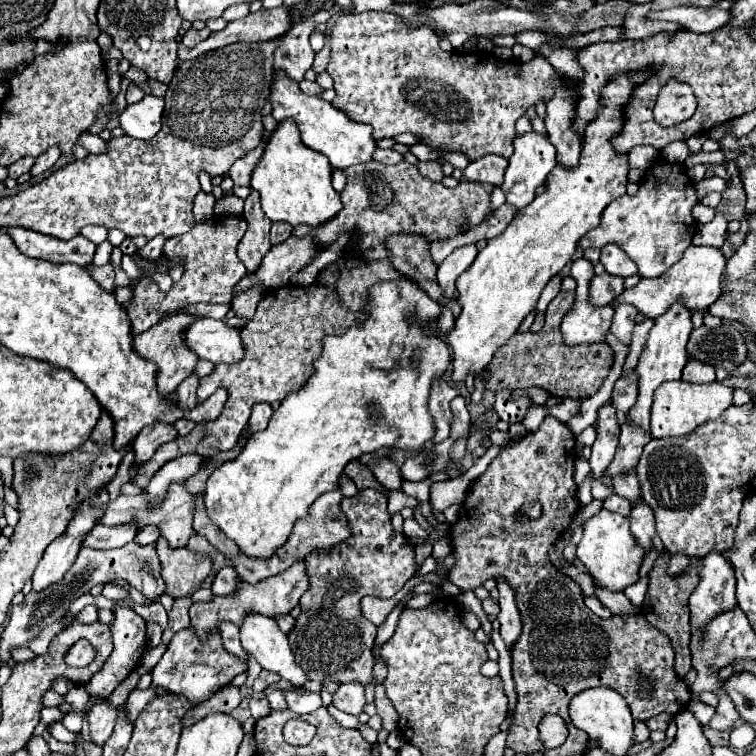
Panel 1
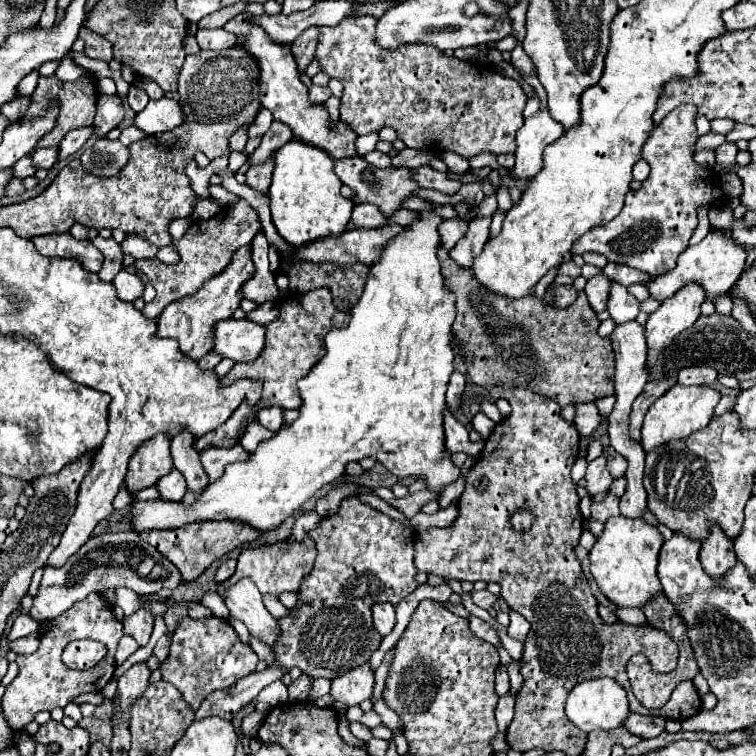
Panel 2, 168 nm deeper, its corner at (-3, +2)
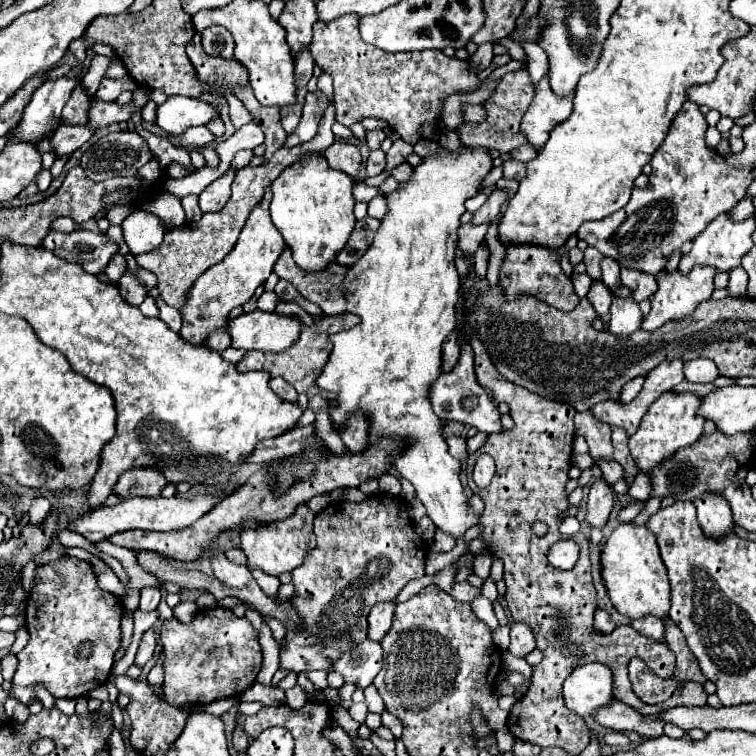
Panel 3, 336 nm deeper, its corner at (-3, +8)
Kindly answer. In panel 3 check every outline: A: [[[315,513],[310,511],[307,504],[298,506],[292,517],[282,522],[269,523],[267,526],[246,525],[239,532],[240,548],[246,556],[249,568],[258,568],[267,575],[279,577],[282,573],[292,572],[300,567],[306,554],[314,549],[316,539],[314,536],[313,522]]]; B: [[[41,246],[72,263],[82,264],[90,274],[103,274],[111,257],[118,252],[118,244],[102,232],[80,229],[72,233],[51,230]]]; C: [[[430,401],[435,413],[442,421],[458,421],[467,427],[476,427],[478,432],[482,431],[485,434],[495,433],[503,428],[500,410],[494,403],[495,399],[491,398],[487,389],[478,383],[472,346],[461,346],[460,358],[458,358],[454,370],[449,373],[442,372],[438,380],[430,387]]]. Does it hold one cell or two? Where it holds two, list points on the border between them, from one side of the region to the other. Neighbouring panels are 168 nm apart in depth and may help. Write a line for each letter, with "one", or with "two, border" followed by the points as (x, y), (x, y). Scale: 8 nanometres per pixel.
A: one
B: one
C: one

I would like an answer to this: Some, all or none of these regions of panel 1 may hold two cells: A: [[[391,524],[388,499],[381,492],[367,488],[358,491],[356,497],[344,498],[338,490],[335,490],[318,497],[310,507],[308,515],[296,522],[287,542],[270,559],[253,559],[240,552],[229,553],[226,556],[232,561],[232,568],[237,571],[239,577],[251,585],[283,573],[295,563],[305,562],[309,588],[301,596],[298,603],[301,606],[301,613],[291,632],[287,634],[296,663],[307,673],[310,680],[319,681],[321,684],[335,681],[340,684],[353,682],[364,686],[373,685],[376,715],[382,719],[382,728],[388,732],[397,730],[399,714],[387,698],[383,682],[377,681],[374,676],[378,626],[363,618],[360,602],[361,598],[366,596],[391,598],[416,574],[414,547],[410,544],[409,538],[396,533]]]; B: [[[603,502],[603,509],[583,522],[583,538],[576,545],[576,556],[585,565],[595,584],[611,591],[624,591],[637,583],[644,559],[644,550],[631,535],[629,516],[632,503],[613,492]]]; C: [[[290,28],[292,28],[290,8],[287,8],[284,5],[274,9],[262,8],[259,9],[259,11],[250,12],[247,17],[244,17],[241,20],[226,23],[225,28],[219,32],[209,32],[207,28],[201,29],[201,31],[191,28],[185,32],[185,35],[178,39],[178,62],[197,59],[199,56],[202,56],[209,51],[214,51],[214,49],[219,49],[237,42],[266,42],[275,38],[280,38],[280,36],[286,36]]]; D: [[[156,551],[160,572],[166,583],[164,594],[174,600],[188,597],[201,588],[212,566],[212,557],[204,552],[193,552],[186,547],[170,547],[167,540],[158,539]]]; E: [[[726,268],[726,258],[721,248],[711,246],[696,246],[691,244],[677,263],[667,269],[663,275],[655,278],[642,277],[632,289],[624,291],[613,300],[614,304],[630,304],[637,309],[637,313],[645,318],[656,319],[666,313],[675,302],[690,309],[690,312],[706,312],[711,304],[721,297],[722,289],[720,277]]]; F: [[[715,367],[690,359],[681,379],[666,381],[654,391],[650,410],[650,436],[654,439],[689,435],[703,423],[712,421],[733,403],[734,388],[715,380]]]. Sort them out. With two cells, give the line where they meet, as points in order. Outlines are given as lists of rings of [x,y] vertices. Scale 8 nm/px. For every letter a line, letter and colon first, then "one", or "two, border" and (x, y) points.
A: two, border (344, 498), (340, 508), (346, 516), (349, 535), (328, 551), (312, 551), (304, 561)
B: two, border (603, 508), (619, 512), (627, 517)
C: two, border (210, 32), (205, 39), (194, 46), (179, 45)
D: one
E: one
F: two, border (680, 379), (698, 383), (716, 380)

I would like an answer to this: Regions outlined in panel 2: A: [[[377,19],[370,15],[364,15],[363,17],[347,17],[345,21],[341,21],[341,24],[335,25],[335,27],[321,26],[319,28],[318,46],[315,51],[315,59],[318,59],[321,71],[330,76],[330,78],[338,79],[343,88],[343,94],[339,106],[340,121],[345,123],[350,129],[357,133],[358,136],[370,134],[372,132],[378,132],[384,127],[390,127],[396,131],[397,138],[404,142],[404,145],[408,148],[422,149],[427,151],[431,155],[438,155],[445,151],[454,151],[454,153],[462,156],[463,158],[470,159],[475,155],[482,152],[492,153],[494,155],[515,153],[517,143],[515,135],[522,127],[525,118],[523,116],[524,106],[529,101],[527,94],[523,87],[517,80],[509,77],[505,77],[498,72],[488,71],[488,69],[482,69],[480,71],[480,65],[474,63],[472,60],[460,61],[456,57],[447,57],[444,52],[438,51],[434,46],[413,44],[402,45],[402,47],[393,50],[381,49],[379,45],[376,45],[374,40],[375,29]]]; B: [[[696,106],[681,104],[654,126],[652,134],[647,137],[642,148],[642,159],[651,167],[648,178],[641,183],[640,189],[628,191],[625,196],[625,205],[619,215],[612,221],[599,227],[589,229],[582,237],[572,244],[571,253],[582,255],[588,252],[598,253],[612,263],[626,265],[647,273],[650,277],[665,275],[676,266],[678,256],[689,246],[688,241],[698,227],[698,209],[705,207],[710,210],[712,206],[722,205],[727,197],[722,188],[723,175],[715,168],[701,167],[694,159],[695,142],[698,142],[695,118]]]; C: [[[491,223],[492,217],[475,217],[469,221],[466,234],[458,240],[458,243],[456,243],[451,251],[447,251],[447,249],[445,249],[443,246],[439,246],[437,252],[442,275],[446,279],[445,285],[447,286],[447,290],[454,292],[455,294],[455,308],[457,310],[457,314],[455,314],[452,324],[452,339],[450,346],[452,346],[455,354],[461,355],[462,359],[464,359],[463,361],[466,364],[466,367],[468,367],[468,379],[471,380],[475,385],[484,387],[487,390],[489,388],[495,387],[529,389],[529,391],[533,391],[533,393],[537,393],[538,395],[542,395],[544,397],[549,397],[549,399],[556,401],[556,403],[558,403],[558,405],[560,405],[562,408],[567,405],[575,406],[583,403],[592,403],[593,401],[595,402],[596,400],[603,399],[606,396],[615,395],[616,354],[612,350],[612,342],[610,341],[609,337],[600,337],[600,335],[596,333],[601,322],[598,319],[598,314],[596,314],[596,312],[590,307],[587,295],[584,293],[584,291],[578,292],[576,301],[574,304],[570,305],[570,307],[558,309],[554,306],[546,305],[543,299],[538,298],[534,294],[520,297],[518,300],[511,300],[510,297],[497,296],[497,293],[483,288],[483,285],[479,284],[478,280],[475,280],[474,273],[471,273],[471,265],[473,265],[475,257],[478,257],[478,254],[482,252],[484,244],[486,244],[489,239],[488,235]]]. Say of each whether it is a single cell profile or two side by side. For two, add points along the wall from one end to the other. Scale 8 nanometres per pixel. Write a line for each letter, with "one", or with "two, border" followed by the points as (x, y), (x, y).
A: one
B: one
C: two, border (449, 251), (448, 254), (454, 261), (461, 266), (470, 268)

